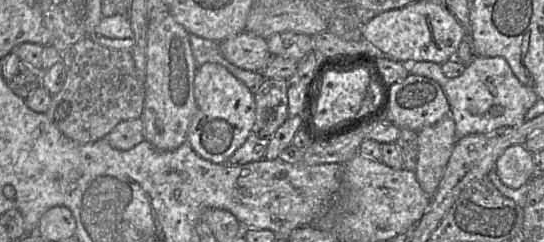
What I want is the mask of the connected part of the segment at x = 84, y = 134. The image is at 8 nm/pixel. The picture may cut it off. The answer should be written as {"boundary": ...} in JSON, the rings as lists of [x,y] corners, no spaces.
{"boundary":[[[86,36],[61,53],[66,66],[66,80],[61,91],[52,96],[50,107],[45,113],[63,135],[81,144],[93,143],[106,138],[120,122],[142,116],[146,88],[137,78],[131,51],[111,49]]]}

